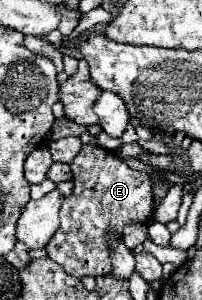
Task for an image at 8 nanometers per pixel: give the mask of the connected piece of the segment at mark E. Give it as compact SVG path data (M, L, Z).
M83 145L81 153L69 163L73 173L73 193L65 197L61 205L61 227L47 243L49 257L59 263L65 273L75 277L99 277L111 273L111 261L109 261L109 247L107 247L107 233L109 229L115 229L115 233L121 233L127 223L147 223L153 213L153 183L147 173L135 171L127 167L113 151L107 151L99 145Z

